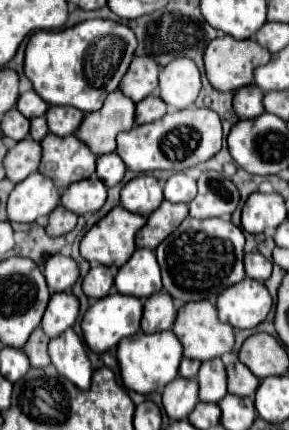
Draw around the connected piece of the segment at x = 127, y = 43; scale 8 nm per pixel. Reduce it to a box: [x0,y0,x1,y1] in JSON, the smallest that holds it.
[24,18,134,112]

